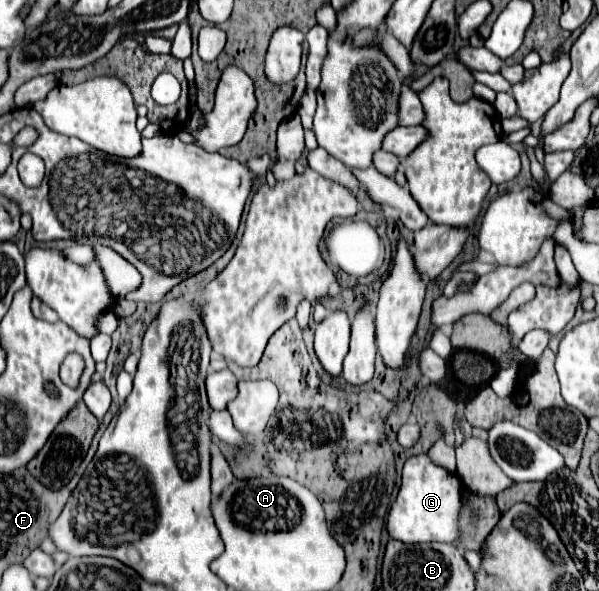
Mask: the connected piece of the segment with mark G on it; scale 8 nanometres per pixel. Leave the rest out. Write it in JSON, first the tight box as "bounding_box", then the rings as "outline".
{"bounding_box":[386,455,464,543],"outline":[[[428,455],[410,457],[402,469],[402,483],[396,501],[388,509],[386,519],[388,537],[402,543],[424,543],[424,541],[452,543],[458,537],[462,491],[464,483],[460,481],[460,477],[434,465]]]}

